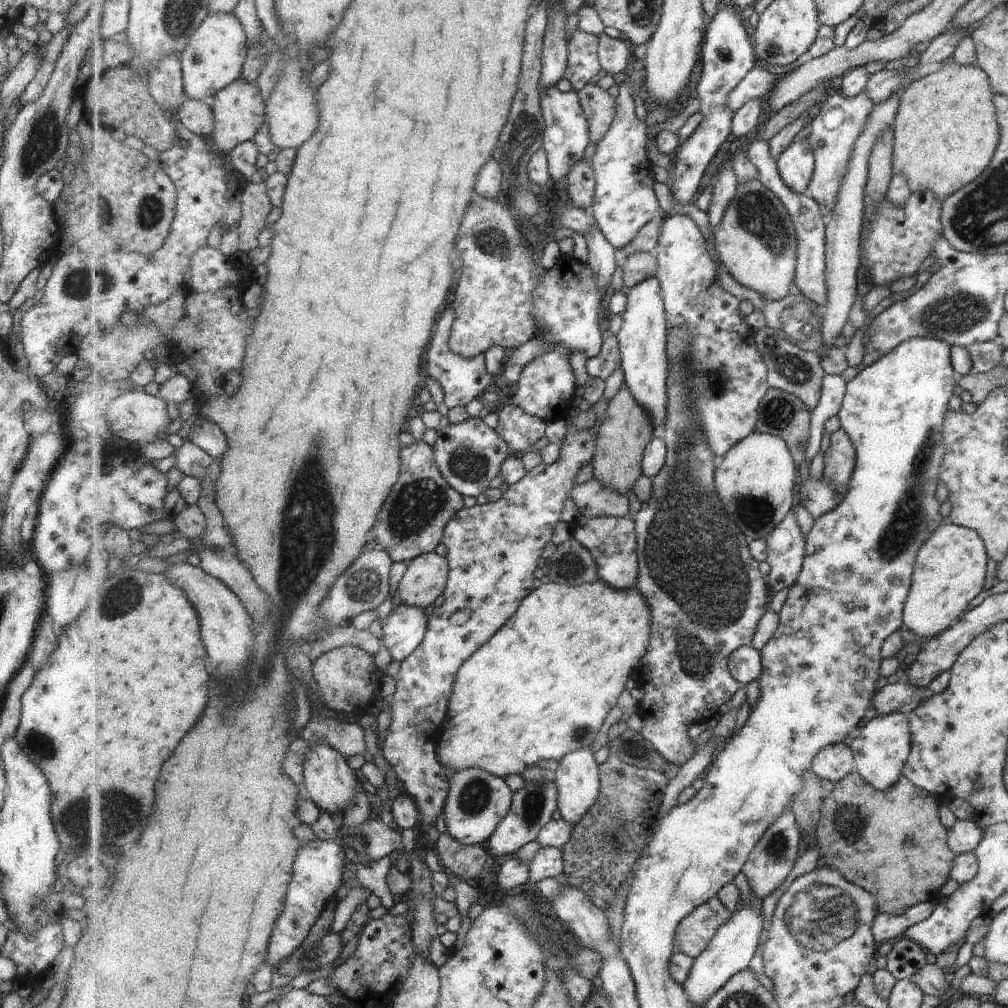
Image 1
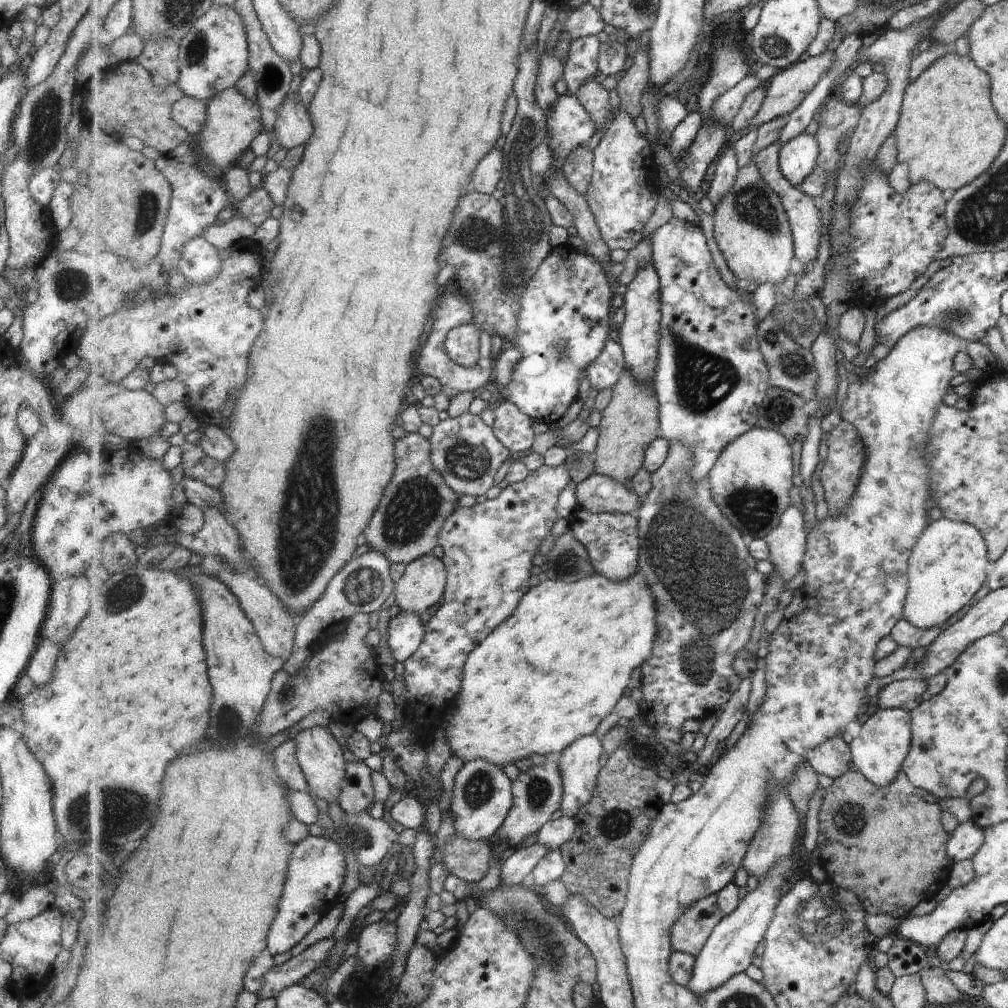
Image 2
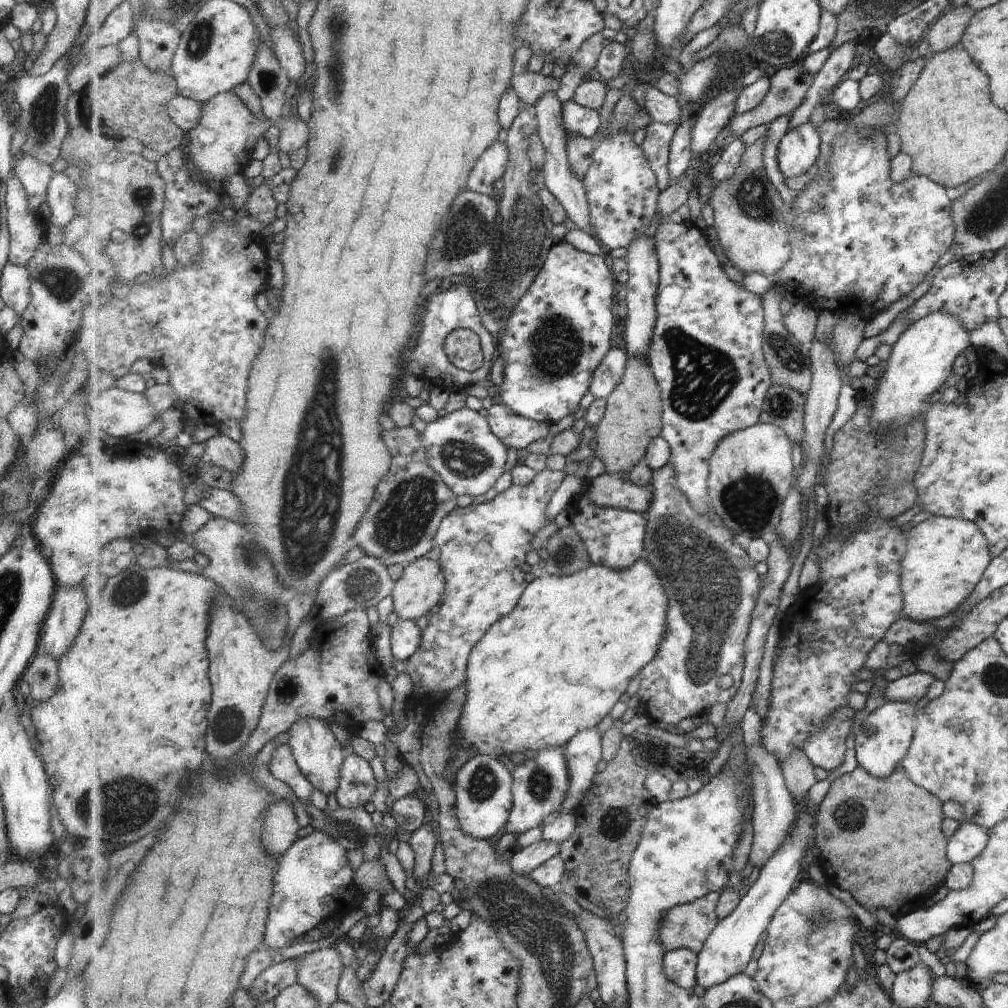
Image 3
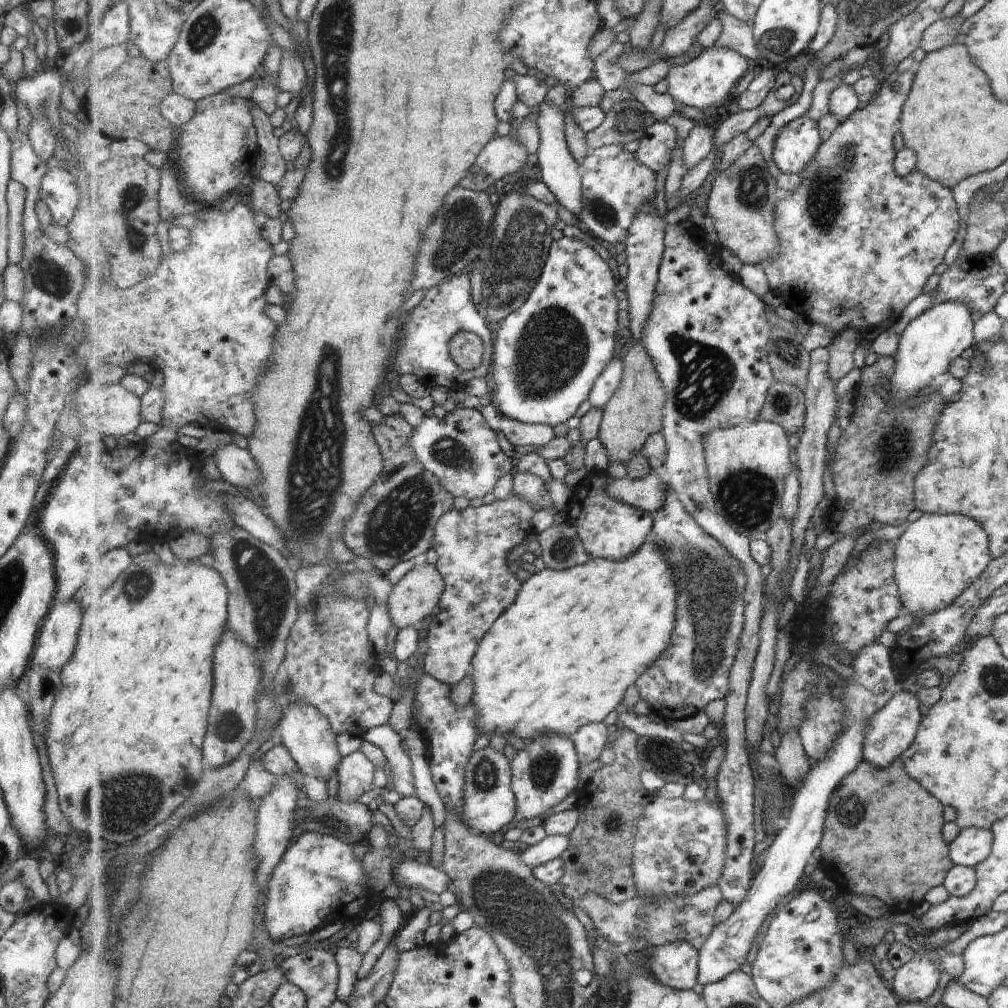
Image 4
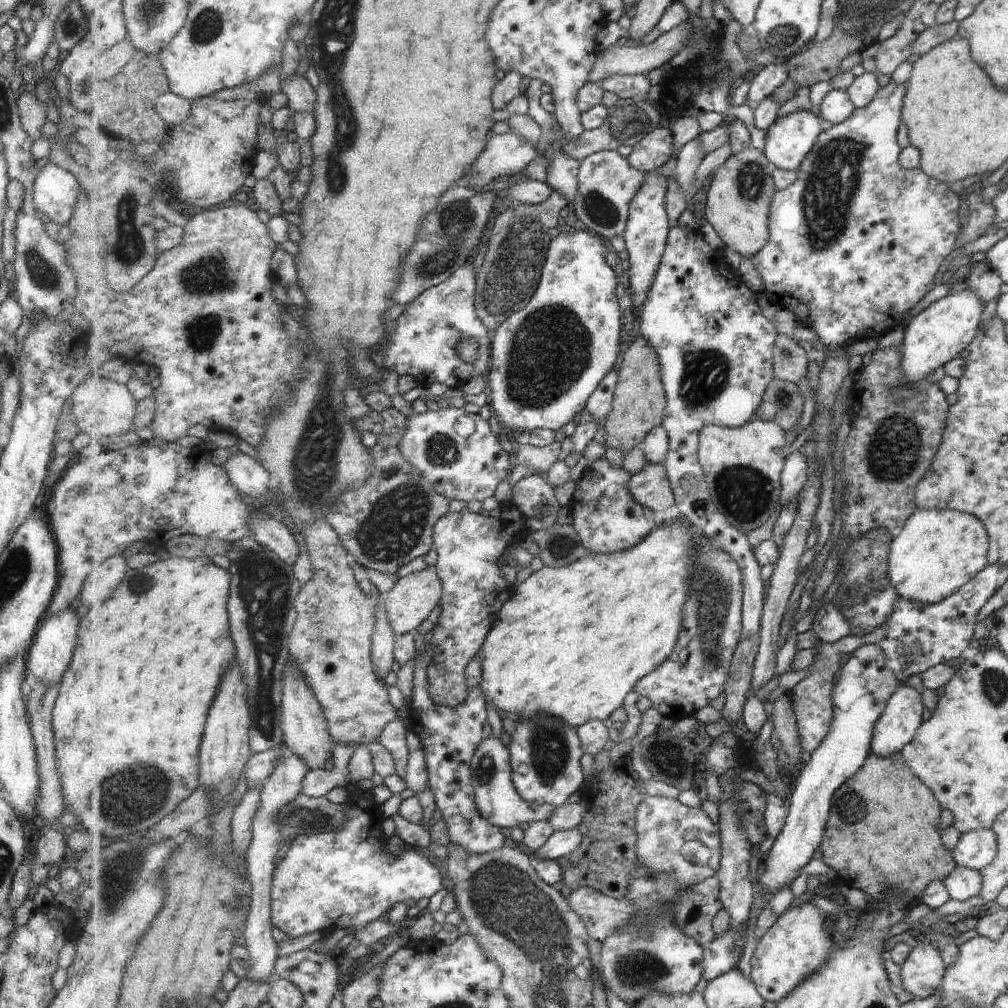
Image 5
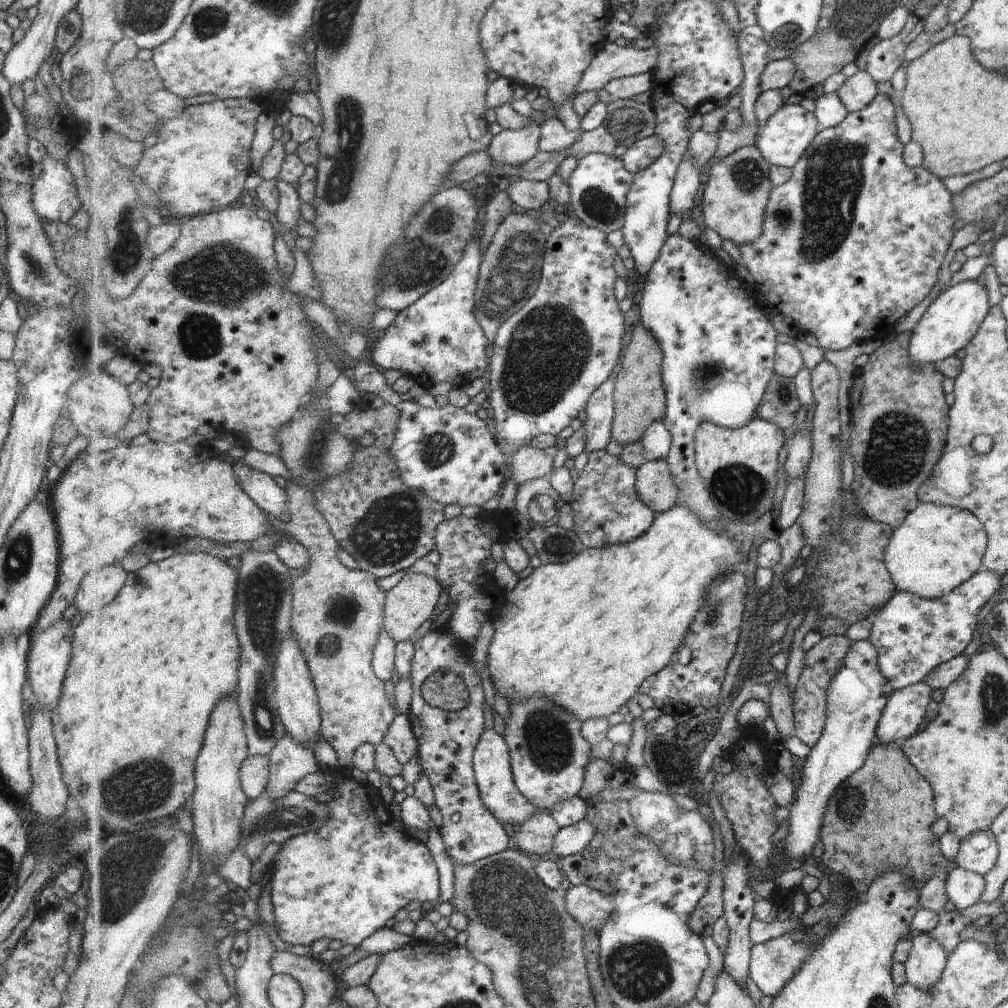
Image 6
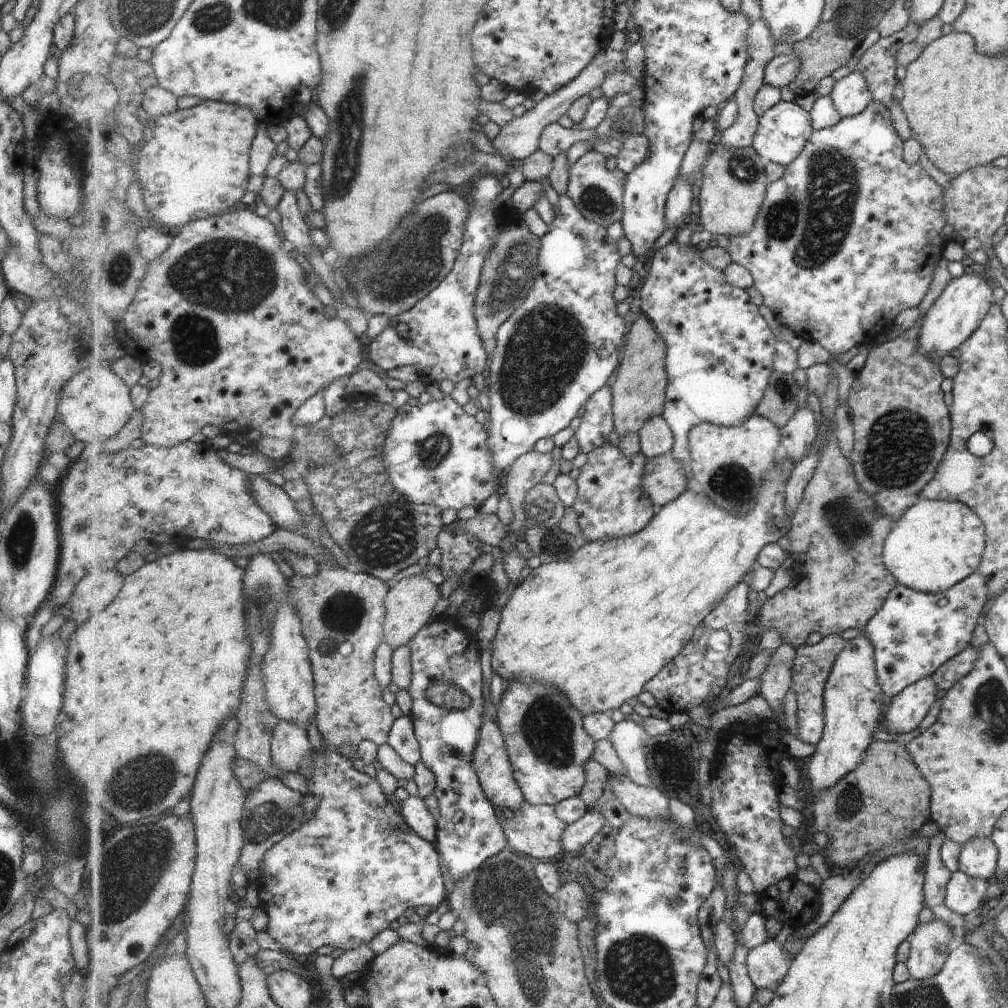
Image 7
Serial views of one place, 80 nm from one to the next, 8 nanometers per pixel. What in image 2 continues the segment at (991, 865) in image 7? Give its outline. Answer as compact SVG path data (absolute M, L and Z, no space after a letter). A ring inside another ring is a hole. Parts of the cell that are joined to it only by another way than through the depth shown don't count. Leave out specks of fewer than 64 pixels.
M972 820L958 823L948 836L946 843L947 857L954 862L971 859L983 844L982 829Z

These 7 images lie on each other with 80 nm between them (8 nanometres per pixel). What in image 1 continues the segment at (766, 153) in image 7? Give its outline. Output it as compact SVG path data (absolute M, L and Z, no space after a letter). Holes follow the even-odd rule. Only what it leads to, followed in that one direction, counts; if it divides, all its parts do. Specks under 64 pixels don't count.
M804 139L793 142L777 161L779 174L785 180L785 184L791 190L799 192L799 195L808 192L817 164L817 148L807 141Z

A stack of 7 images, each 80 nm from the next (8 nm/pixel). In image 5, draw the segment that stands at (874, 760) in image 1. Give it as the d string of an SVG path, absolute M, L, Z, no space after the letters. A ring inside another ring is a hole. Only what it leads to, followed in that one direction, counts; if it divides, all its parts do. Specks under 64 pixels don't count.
M900 685L877 722L872 752L881 757L900 752L905 744L915 739L925 716L926 711L917 690Z

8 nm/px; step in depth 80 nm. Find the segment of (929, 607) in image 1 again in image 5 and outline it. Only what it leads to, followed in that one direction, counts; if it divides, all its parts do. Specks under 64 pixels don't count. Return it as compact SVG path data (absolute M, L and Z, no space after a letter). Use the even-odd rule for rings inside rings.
M918 509L912 516L909 516L904 527L895 531L891 545L888 547L889 583L899 594L899 598L915 600L921 604L936 604L947 596L951 596L965 582L969 582L977 572L985 568L987 565L985 564L987 548L988 539L984 527L971 514L952 509Z

